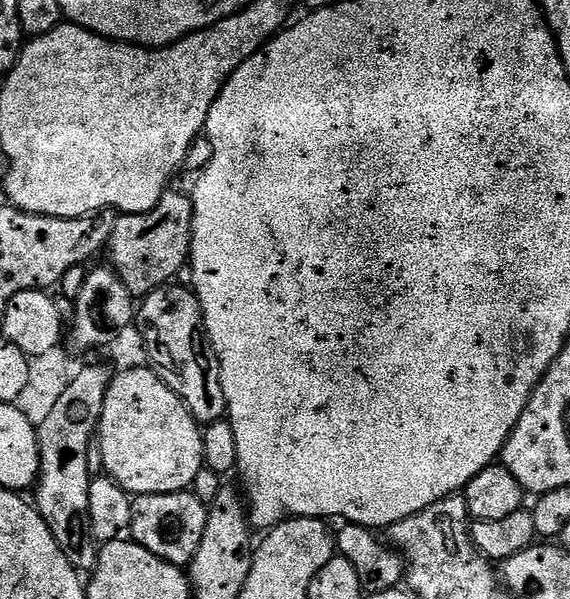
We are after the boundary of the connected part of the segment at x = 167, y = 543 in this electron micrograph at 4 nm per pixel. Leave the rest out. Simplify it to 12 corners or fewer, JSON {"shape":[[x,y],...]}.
{"shape":[[191,490],[138,496],[130,536],[191,565],[208,505]]}

